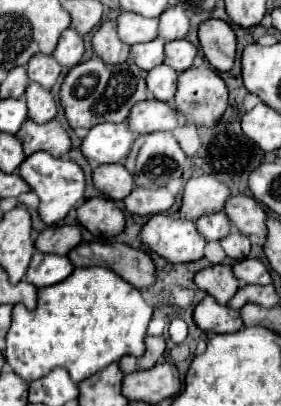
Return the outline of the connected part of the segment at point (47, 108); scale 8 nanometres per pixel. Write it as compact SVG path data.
M30 82L26 88L26 102L28 102L28 116L38 124L44 124L56 116L56 100L50 90L40 88L40 84Z

